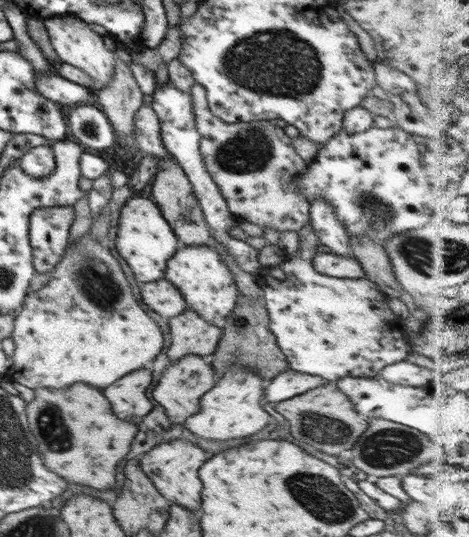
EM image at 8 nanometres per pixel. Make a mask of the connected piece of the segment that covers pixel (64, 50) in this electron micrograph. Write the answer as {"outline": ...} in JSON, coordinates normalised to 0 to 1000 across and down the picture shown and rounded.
{"outline":[[[122,30],[94,39],[94,45],[128,114],[158,121],[156,125],[183,136],[198,153],[194,164],[200,171],[232,158],[245,136],[247,110],[243,97],[226,89],[217,65],[198,58],[183,41],[171,35],[149,43],[134,32]]]}

